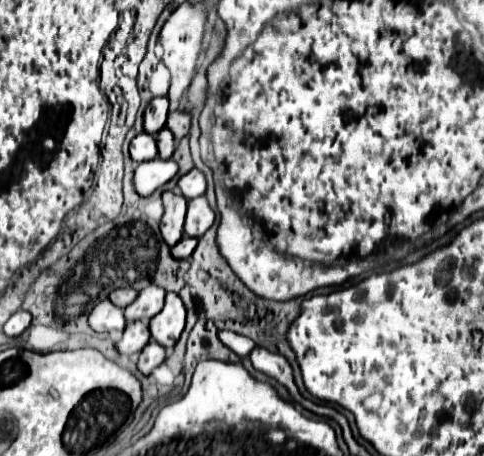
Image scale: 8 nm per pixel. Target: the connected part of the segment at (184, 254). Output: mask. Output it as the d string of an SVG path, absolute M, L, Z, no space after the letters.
M183 237L175 247L171 247L171 253L173 253L175 259L187 259L193 253L195 247L197 247L197 239Z

